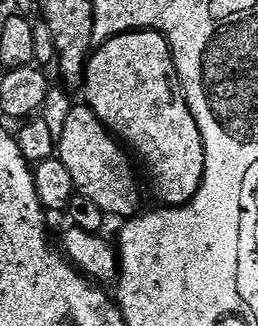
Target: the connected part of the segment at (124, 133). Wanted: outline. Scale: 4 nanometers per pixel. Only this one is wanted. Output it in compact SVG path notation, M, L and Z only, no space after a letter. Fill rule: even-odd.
M154 30L129 31L126 35L116 35L113 39L104 40L90 54L85 68L84 91L84 102L90 110L118 140L124 141L130 148L133 146L141 154L142 161L149 166L153 187L162 199L160 202L167 207L184 207L193 200L203 181L205 150L201 134L195 125L195 117L185 103L179 86L177 67L173 63L173 50L169 48L165 36Z

